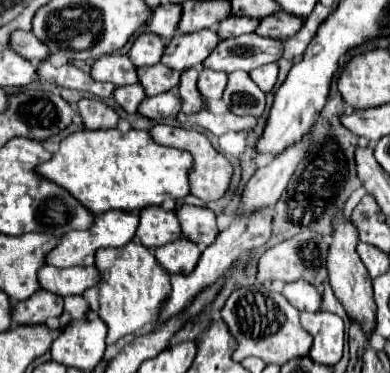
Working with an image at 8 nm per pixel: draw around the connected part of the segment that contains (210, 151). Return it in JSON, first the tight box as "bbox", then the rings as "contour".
{"bbox":[151,124,233,202],"contour":[[[157,124],[153,130],[151,130],[151,136],[157,144],[163,144],[163,146],[171,146],[171,148],[179,148],[179,150],[187,150],[191,152],[193,160],[195,160],[195,166],[191,170],[191,176],[189,176],[189,182],[191,182],[191,194],[197,196],[199,200],[203,202],[215,202],[219,200],[227,188],[229,188],[229,182],[231,182],[231,176],[233,176],[233,166],[231,162],[221,154],[217,152],[211,142],[207,140],[205,134],[197,132],[197,130],[185,130],[181,126],[169,126],[169,124]]]}

